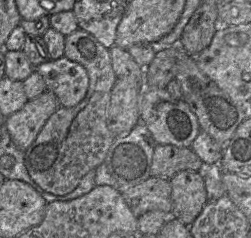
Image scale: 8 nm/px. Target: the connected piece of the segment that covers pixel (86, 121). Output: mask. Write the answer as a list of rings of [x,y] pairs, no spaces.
[[[77,28],[65,36],[64,57],[85,68],[89,78],[87,93],[76,106],[60,106],[48,118],[24,156],[31,179],[53,195],[66,195],[73,191],[86,173],[104,162],[116,138],[107,126],[111,90],[118,78],[112,67],[109,49],[92,34]]]

